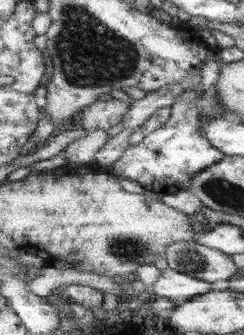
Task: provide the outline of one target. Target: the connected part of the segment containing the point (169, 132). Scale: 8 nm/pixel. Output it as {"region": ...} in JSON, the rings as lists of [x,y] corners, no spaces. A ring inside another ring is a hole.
{"region":[[[215,60],[204,65],[201,85],[196,89],[185,90],[170,107],[171,117],[168,122],[151,133],[145,134],[143,141],[137,145],[129,145],[123,155],[112,165],[117,176],[138,182],[144,189],[154,193],[176,194],[177,190],[188,191],[191,180],[209,166],[215,165],[226,156],[218,150],[201,130],[201,116],[196,108],[196,100],[204,92],[215,86],[220,80],[221,63]]]}

